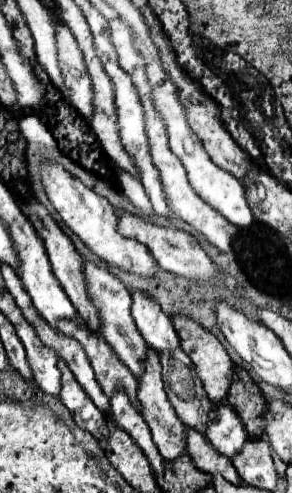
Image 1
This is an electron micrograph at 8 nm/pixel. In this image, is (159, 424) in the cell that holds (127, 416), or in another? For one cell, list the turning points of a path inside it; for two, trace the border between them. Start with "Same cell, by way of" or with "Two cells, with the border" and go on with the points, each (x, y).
Two cells, with the border (138, 408), (146, 424), (150, 427), (154, 444), (158, 447), (165, 462)

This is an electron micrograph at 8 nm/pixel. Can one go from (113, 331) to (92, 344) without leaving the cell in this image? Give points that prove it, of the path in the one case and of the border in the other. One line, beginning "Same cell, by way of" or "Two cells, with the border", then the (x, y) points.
Two cells, with the border (101, 334), (117, 354), (120, 362), (125, 364), (127, 369), (139, 381)

